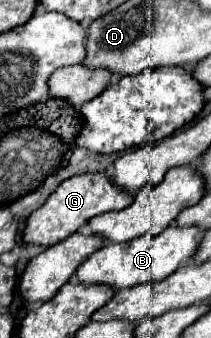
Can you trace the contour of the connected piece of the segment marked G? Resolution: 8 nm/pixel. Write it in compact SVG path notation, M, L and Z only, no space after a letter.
M104 174L72 176L72 178L64 180L48 196L48 200L28 216L26 228L22 232L22 242L38 244L38 246L58 244L60 240L66 240L70 234L74 234L80 226L84 226L84 222L88 222L88 218L104 214L104 212L112 212L112 210L122 210L124 206L128 206L128 202L132 202L132 196L122 190L116 190Z

